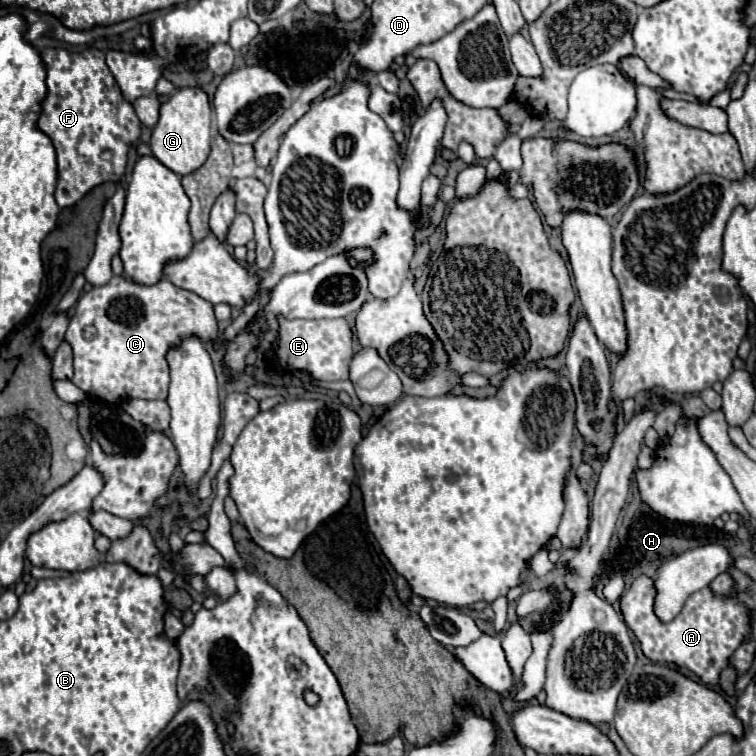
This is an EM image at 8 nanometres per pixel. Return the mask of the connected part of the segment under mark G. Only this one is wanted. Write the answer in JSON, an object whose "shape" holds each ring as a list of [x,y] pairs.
{"shape":[[[180,88],[160,108],[160,120],[152,130],[150,148],[158,162],[178,176],[202,168],[212,146],[212,108],[202,88]]]}

